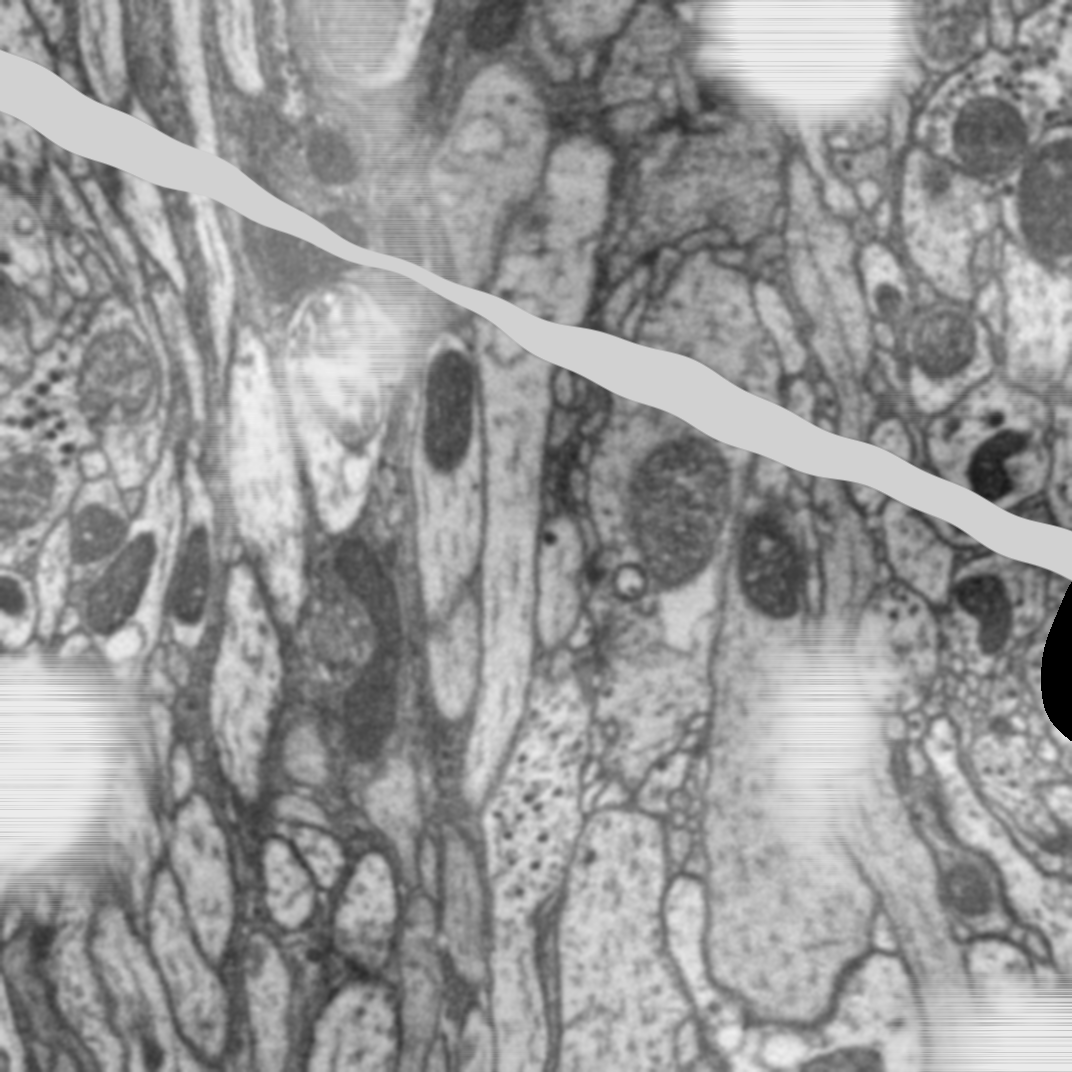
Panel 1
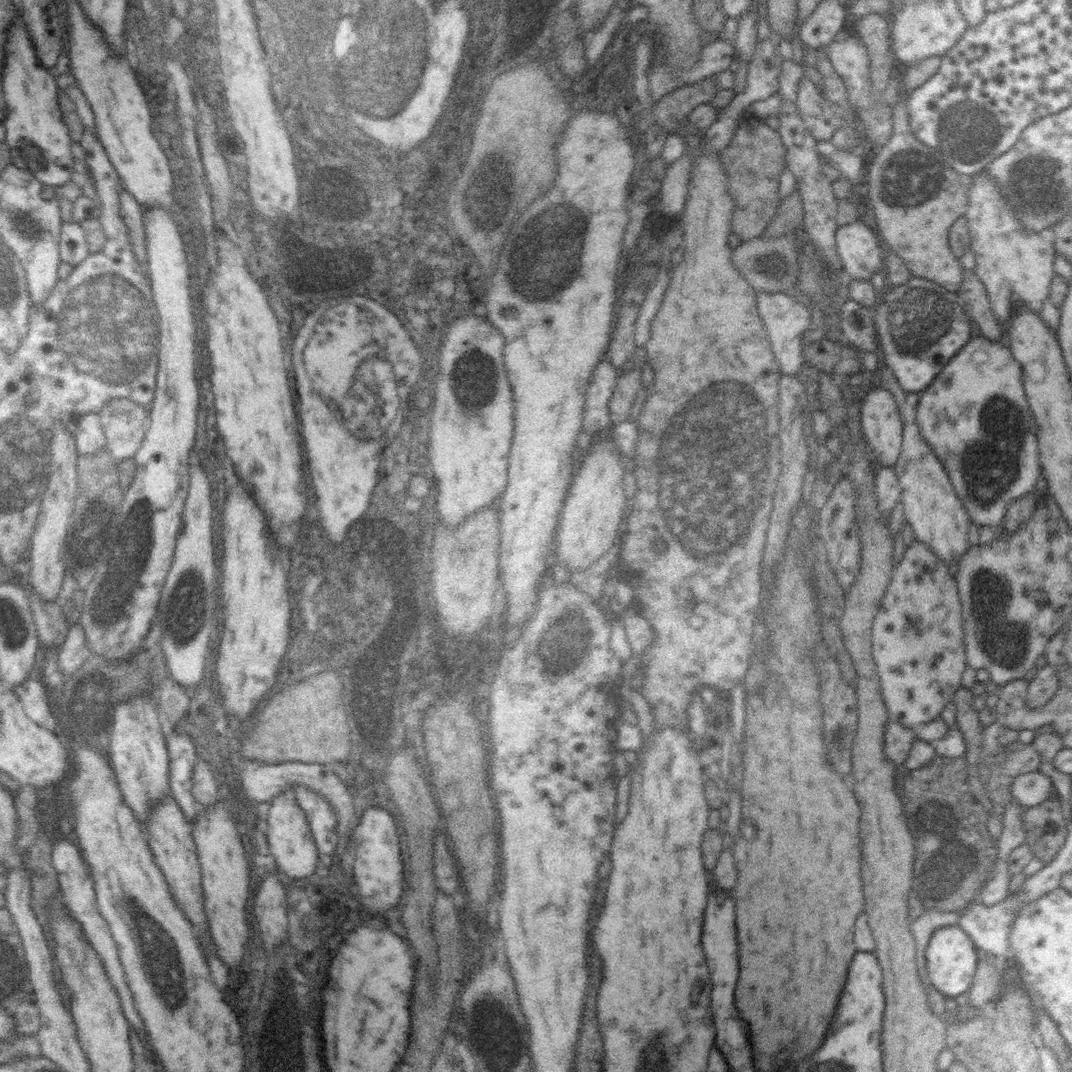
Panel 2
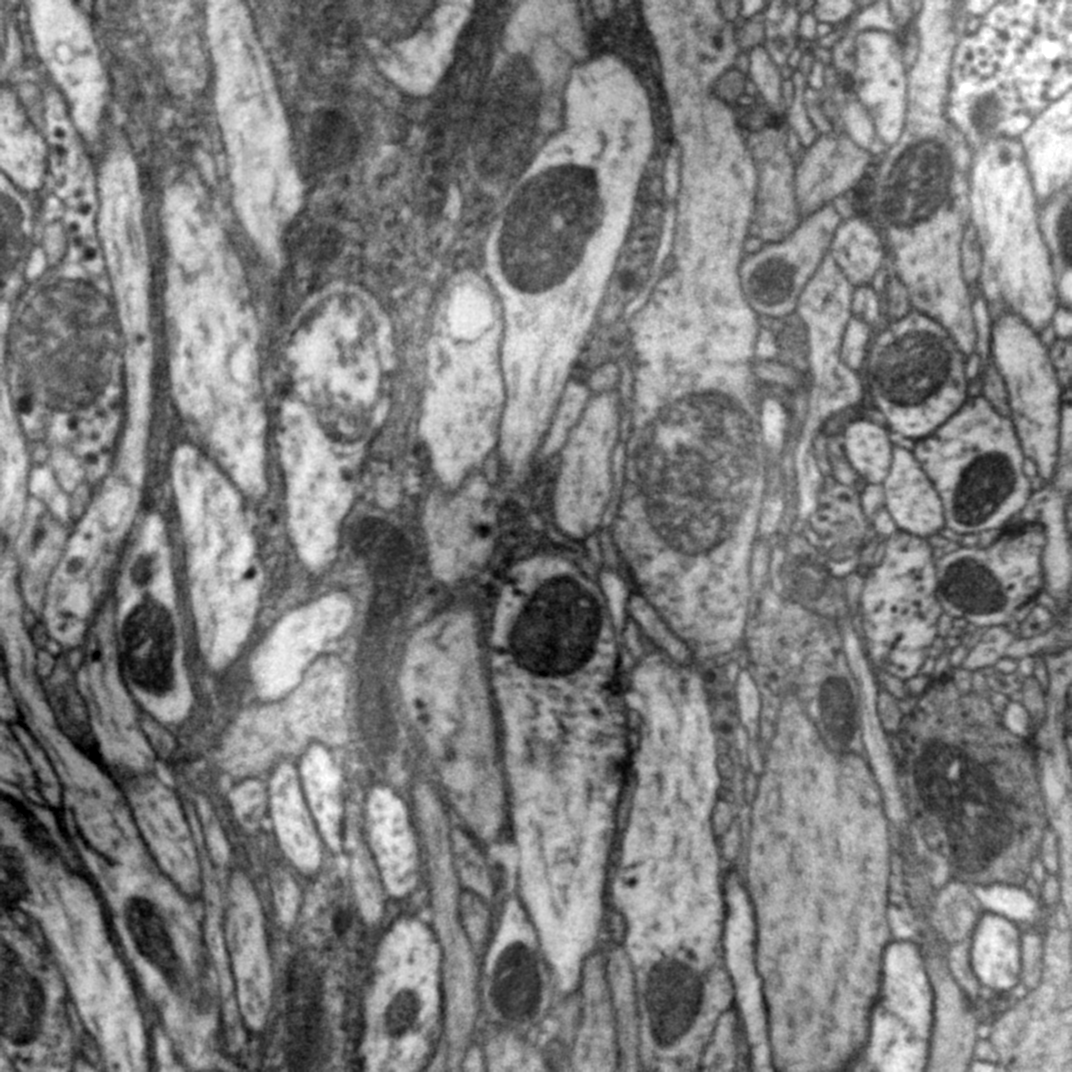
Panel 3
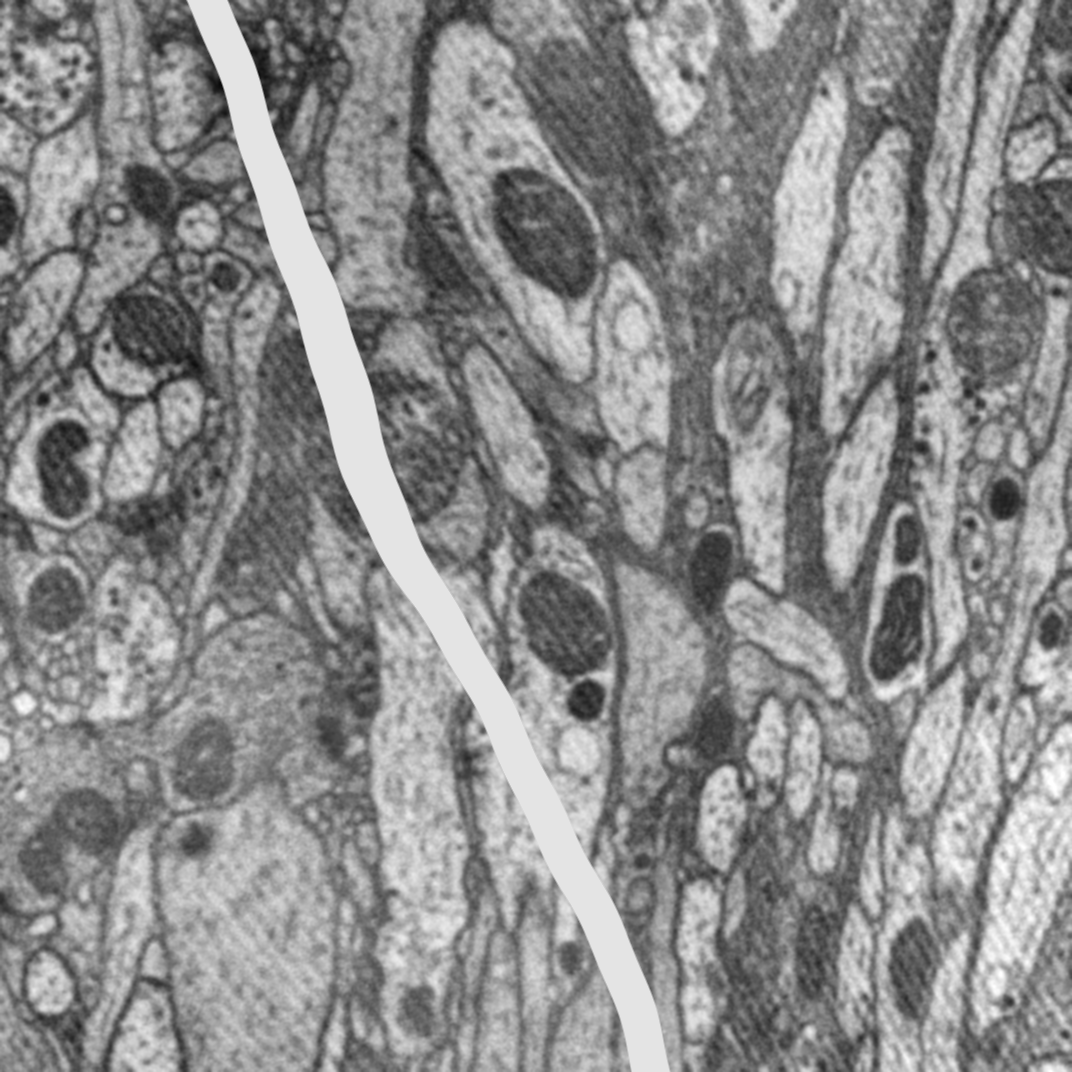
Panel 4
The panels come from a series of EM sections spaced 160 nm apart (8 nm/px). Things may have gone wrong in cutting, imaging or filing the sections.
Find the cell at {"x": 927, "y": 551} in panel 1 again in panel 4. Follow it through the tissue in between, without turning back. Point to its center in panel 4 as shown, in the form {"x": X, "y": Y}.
{"x": 132, "y": 460}

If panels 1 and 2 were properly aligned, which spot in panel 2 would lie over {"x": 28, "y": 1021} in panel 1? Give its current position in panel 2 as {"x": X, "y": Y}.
{"x": 52, "y": 963}

